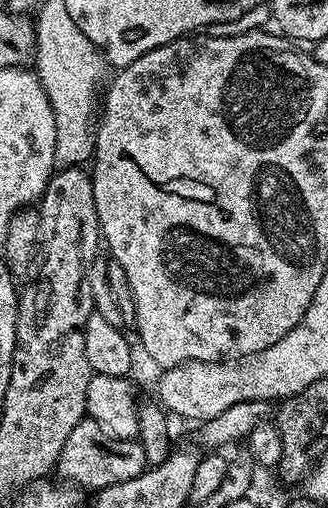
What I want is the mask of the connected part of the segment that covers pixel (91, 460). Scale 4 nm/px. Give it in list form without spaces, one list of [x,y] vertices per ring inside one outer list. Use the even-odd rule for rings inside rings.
[[[82,419],[72,433],[68,433],[68,441],[64,441],[64,449],[56,464],[56,471],[63,480],[77,485],[79,488],[94,487],[101,489],[108,485],[116,485],[120,481],[132,481],[141,475],[147,466],[141,443],[134,439],[115,439],[110,432],[103,429],[95,419]]]

